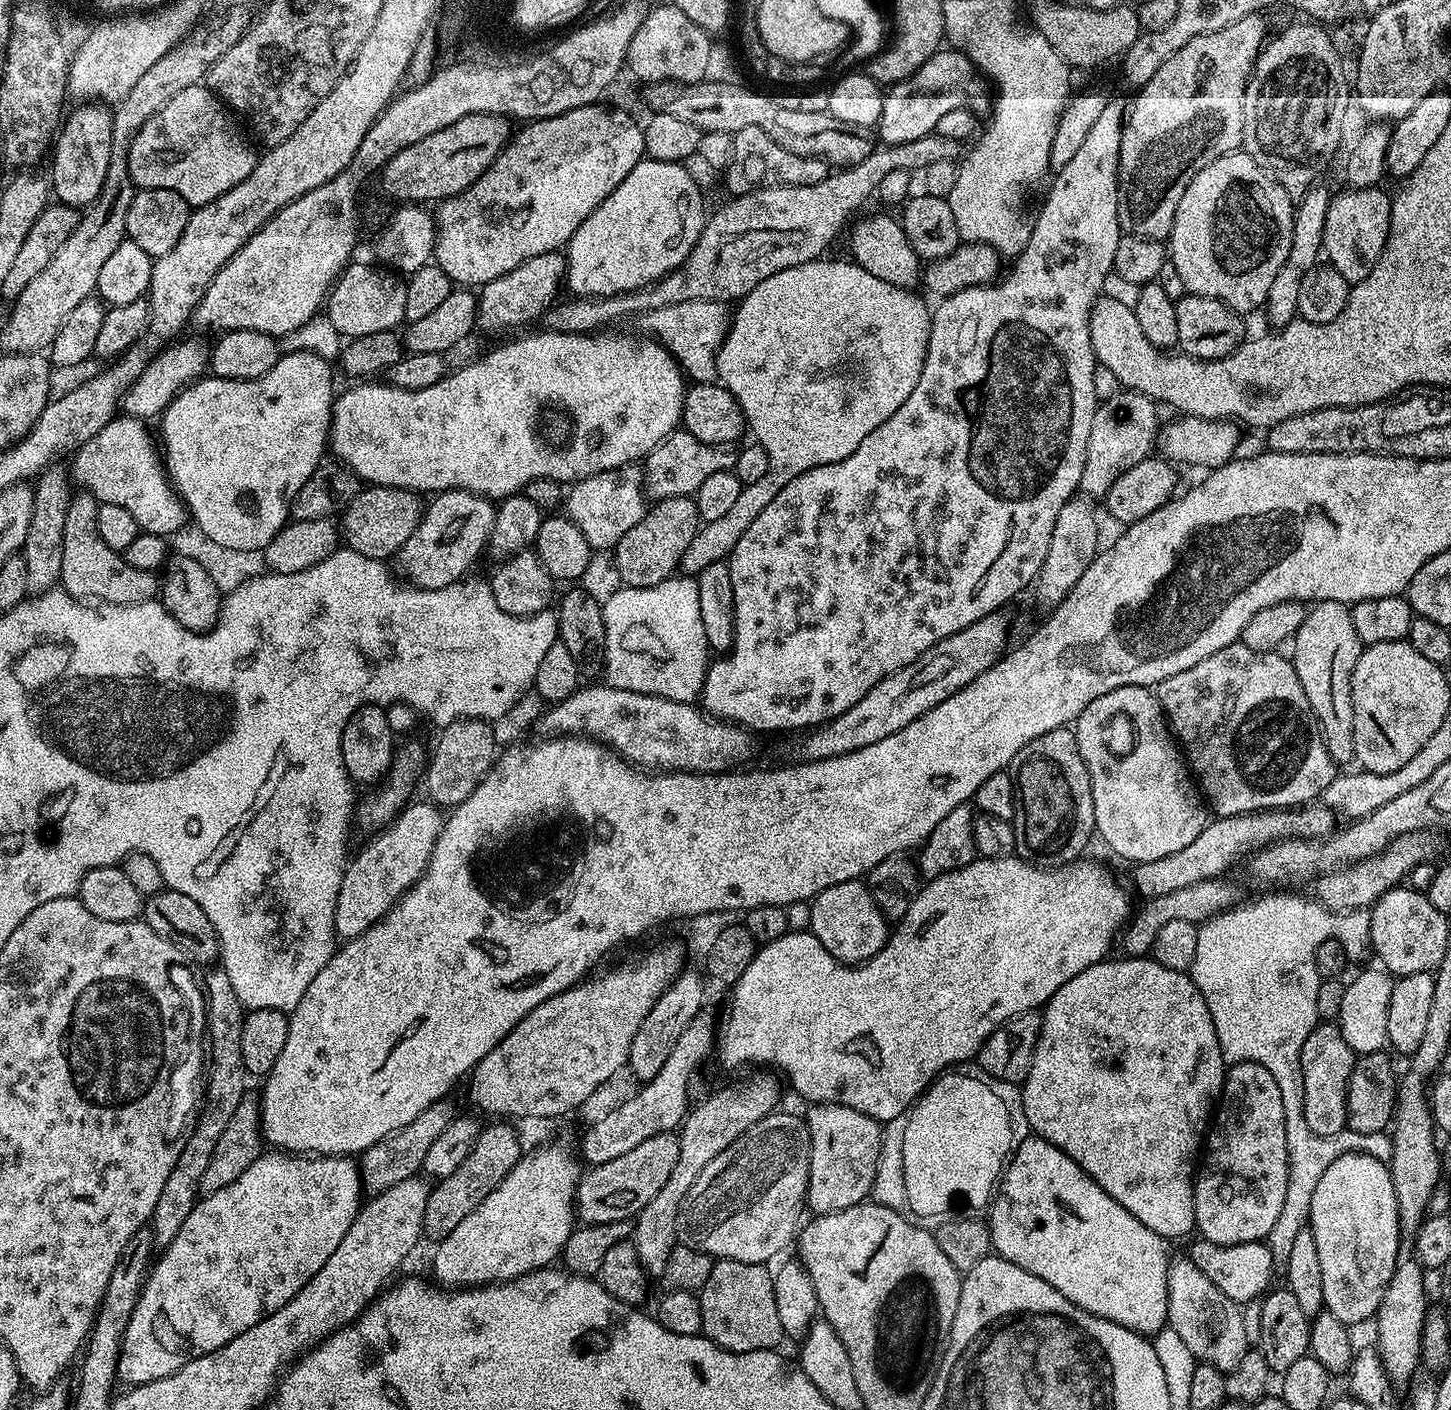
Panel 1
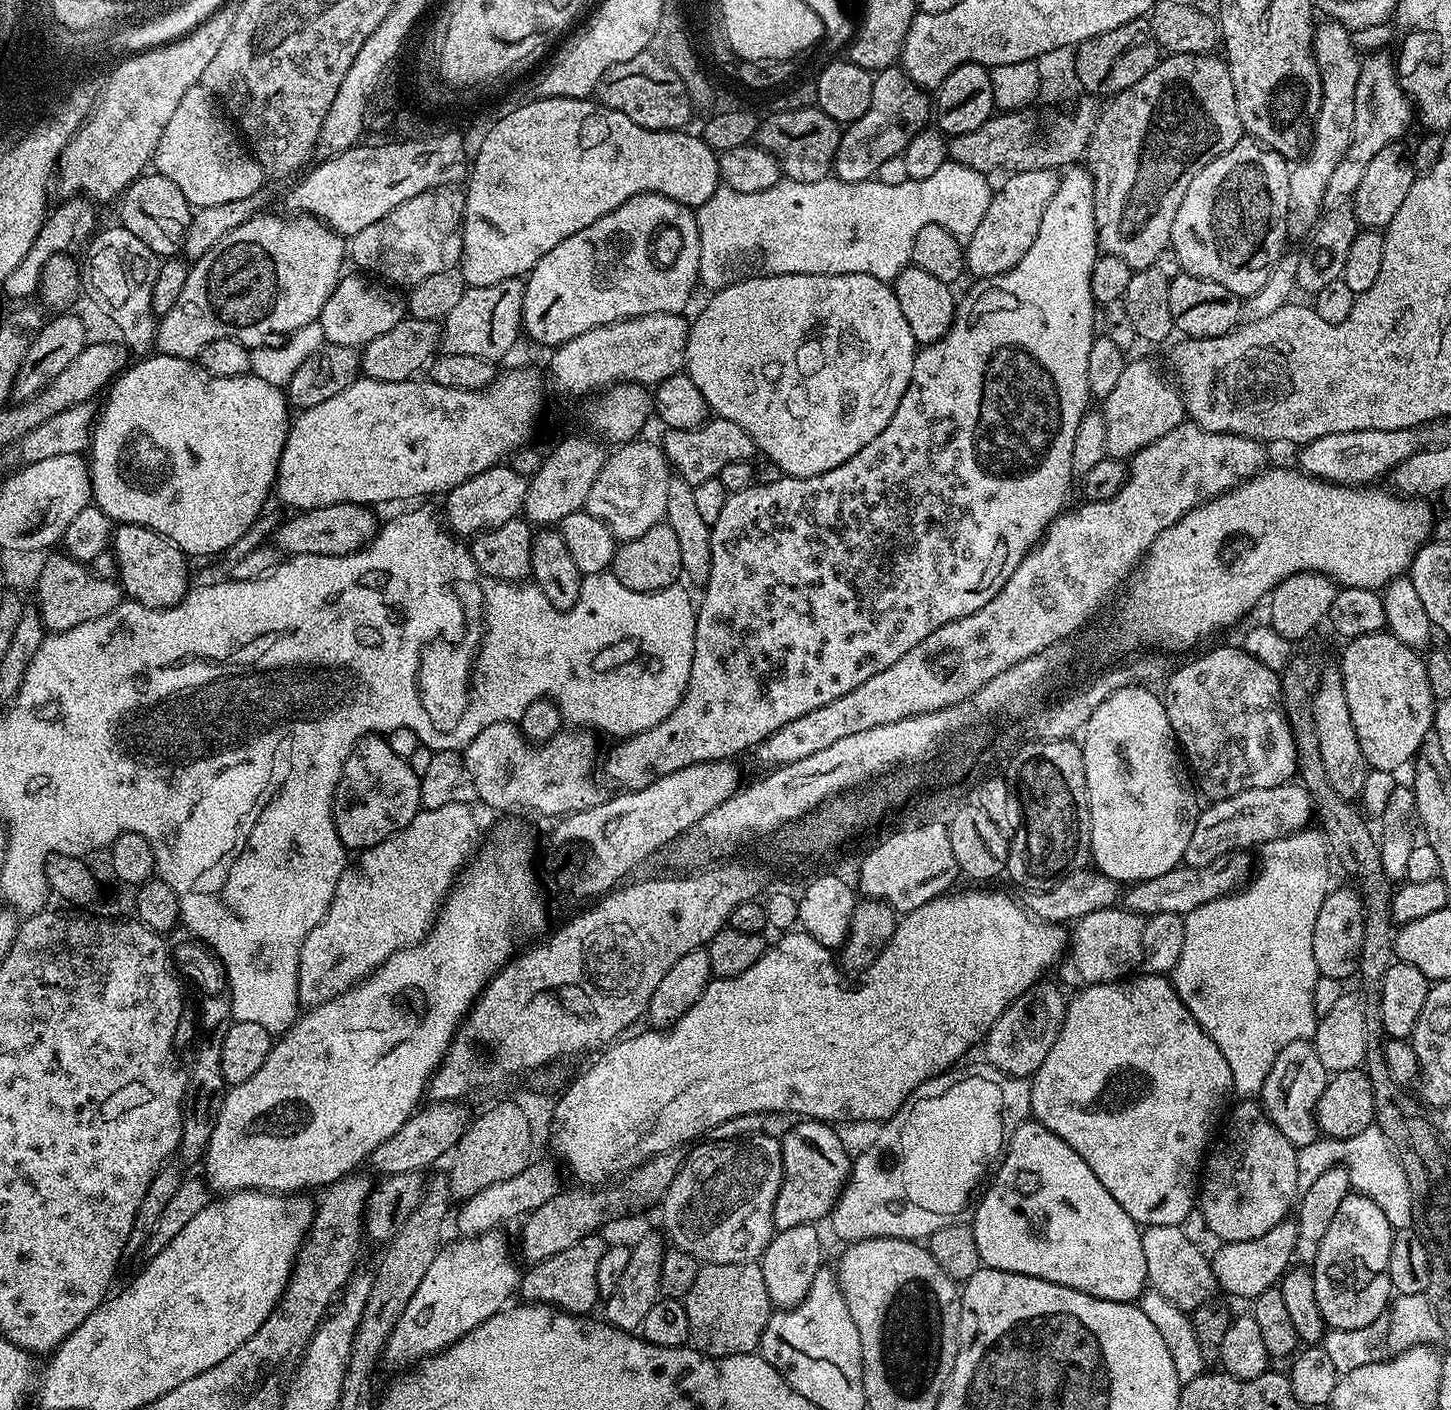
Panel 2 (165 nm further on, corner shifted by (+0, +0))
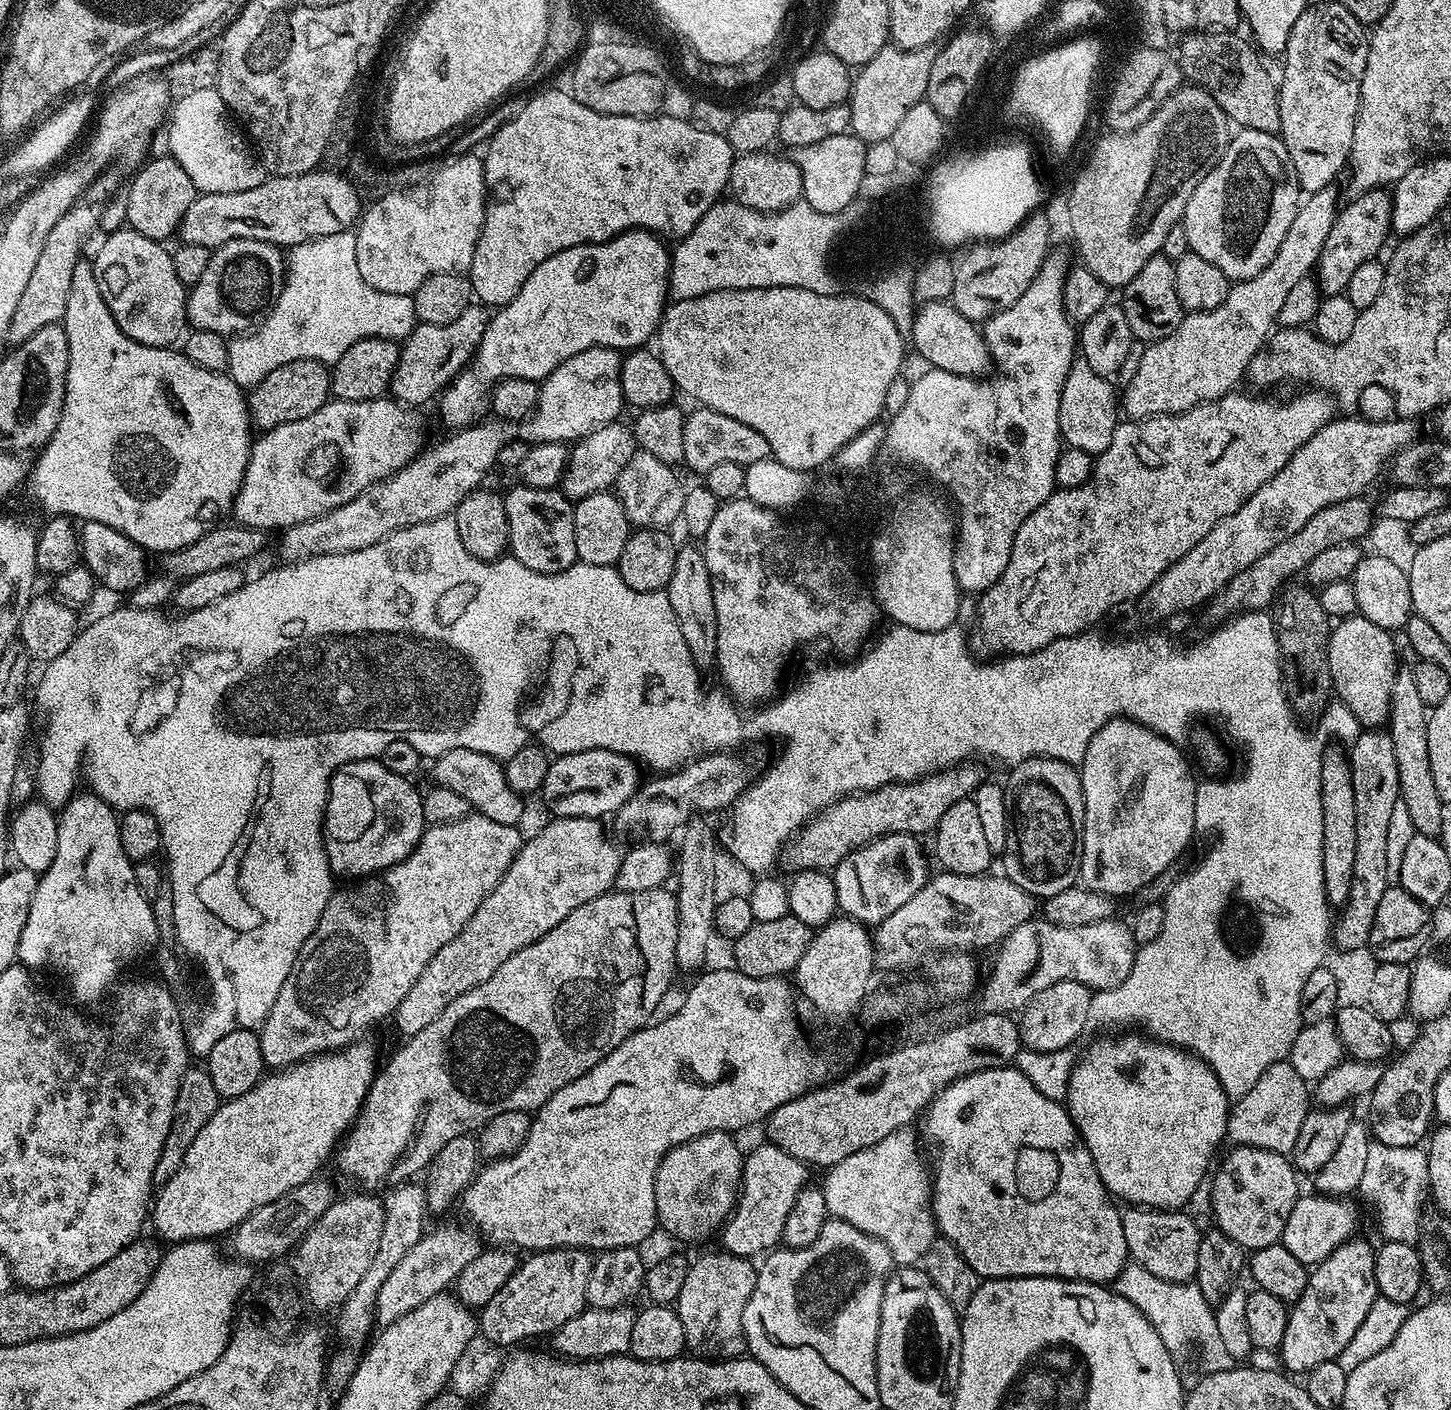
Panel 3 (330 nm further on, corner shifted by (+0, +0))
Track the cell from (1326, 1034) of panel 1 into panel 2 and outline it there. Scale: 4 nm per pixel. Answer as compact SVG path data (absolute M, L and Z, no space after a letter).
M1312 1040L1290 1042L1290 1046L1282 1046L1280 1053L1274 1058L1274 1066L1270 1066L1270 1074L1266 1074L1266 1082L1258 1093L1259 1103L1264 1106L1268 1120L1286 1134L1286 1138L1297 1149L1317 1143L1316 1107L1318 1098L1322 1098L1322 1090L1326 1090L1330 1073L1318 1059L1316 1046Z

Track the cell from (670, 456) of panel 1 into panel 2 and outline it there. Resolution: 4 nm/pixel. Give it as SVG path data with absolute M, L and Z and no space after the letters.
M709 418L696 428L670 428L663 434L662 447L669 469L693 486L717 479L722 466L730 466L730 462L739 460L751 461L752 455L758 452L756 443L738 422L719 418Z

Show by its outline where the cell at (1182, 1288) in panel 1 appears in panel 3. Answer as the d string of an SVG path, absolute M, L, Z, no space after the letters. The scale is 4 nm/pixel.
M1128 1206L1122 1212L1122 1234L1126 1234L1128 1255L1150 1274L1166 1278L1175 1284L1189 1283L1197 1271L1197 1257L1202 1228L1199 1228L1184 1210L1141 1208Z

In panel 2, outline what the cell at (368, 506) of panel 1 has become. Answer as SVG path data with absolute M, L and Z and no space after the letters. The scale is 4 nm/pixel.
M335 504L297 511L284 518L274 533L274 544L285 557L345 556L366 547L376 536L378 519L371 507L362 504Z

